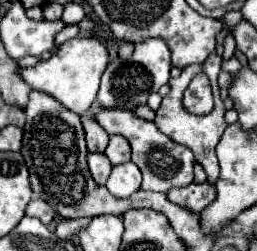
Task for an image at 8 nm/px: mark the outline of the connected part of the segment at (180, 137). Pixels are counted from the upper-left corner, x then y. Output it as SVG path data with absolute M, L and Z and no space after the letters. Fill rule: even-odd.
M215 51L207 57L207 61L205 61L203 65L199 65L199 67L195 67L195 65L185 67L177 79L171 79L171 81L169 81L171 91L169 91L169 95L163 97L161 107L157 109L157 117L155 117L155 125L157 125L165 135L169 135L175 143L181 143L181 145L189 147L189 149L195 153L195 159L203 165L203 169L205 169L205 173L207 173L207 181L211 181L211 183L215 183L217 177L219 177L219 163L217 163L215 147L217 147L217 143L219 143L219 139L221 139L221 135L223 135L223 131L225 131L225 127L227 127L227 123L225 123L225 119L223 119L223 117L225 117L225 105L223 105L223 101L221 101L221 97L219 97L219 71L221 71L221 55L217 55ZM201 71L209 75L214 99L214 109L213 113L199 117L199 115L191 115L191 113L183 111L181 97L183 97L183 91L187 89L187 83L189 83L197 73L201 73Z

